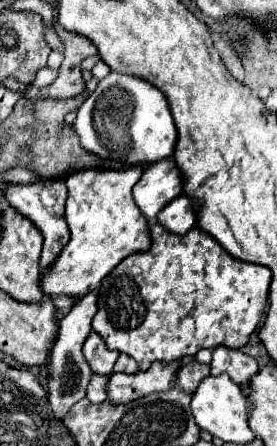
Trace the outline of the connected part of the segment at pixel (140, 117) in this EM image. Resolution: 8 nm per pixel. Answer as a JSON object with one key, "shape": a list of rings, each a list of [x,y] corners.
{"shape":[[[110,73],[98,81],[96,91],[80,105],[74,129],[82,147],[100,159],[116,159],[128,165],[156,163],[174,153],[178,131],[166,97],[154,85],[130,77]]]}

